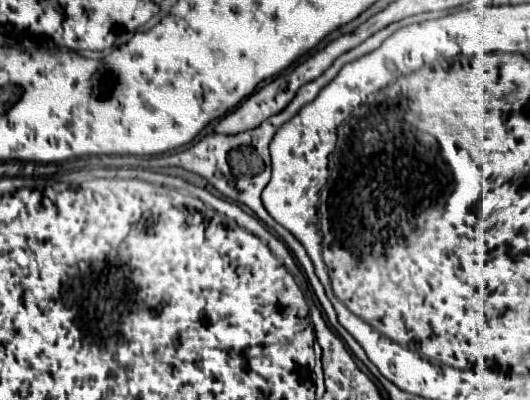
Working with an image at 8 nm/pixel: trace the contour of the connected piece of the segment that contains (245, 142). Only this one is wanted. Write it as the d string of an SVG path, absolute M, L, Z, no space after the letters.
M413 16L411 18L405 18L405 20L399 20L399 22L393 22L393 24L389 24L387 28L383 28L383 30L379 30L379 32L375 32L373 36L369 36L363 44L359 44L359 46L355 46L353 50L349 50L349 52L345 52L345 54L341 54L317 80L313 80L313 82L309 82L309 84L305 84L297 94L295 94L295 98L291 100L291 104L283 110L283 112L279 112L277 116L271 116L269 120L265 120L261 126L257 126L257 128L253 128L253 130L247 130L247 132L241 132L241 134L235 134L235 136L221 136L221 134L209 134L209 136L205 136L203 140L199 140L197 144L193 144L191 148L185 148L185 150L181 150L181 152L175 152L175 154L169 154L169 156L159 156L159 158L155 158L155 166L181 166L181 168L185 168L185 170L191 170L191 172L195 172L195 174L199 174L199 176L203 176L215 190L219 190L225 198L229 198L229 200L233 200L233 202L239 202L239 204L243 204L243 206L247 206L249 210L253 210L269 228L273 228L283 240L285 240L285 244L289 246L291 252L293 253L294 258L298 262L298 264L303 269L304 273L307 274L308 283L310 284L312 290L315 294L317 294L317 298L319 298L319 302L321 302L321 306L323 306L323 310L325 310L325 314L327 314L327 320L329 320L329 324L339 332L339 336L347 342L347 346L353 350L353 354L361 360L361 362L367 362L367 356L365 356L365 352L363 352L363 348L353 340L353 336L337 322L337 316L335 316L335 310L333 310L333 306L331 306L331 302L329 302L329 298L325 296L325 290L323 290L323 286L321 286L321 282L317 280L317 276L315 276L315 272L313 272L313 264L311 264L311 260L309 260L309 256L307 256L307 252L305 252L305 248L295 240L295 236L291 234L291 232L287 232L283 226L279 226L267 212L265 212L265 208L263 208L263 204L261 204L261 192L263 192L263 188L267 186L267 182L271 180L271 158L269 158L269 142L273 140L273 136L275 136L275 132L287 122L287 120L291 120L295 114L297 114L297 110L301 108L301 106L305 106L307 102L311 102L317 94L319 94L319 90L321 88L325 88L335 76L337 76L337 72L347 64L347 62L353 62L353 60L357 60L357 58L361 58L363 54L369 54L369 52L373 52L383 40L387 40L393 32L397 32L399 28L403 28L403 26L407 26L407 24L413 24L415 20L413 20Z

